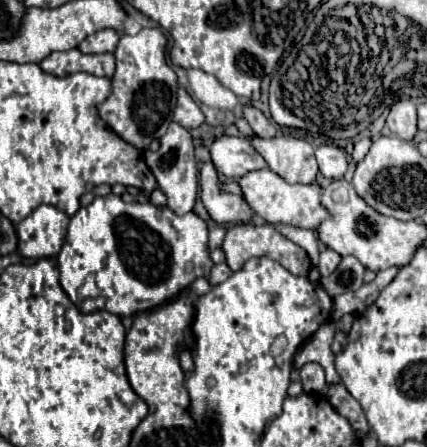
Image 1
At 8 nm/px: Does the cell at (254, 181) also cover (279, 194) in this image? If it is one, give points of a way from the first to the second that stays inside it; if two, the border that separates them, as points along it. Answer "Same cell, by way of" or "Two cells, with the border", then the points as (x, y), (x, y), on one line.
Same cell, by way of (279, 193)

